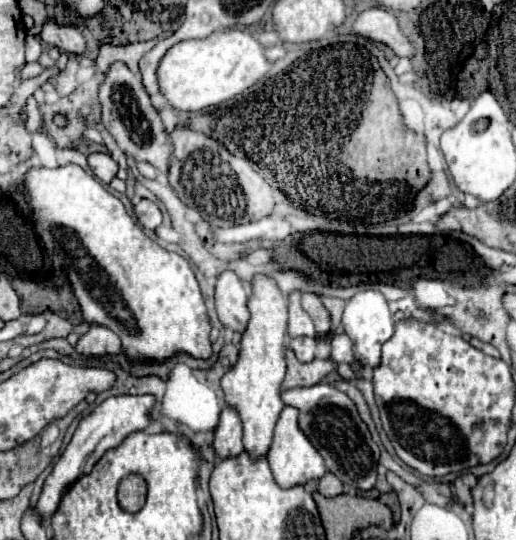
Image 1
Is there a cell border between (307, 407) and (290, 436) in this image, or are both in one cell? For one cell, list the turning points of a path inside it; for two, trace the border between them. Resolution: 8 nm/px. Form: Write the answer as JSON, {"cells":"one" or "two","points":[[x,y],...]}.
{"cells":"two","points":[[285,406],[293,406],[298,410],[298,428],[306,435],[306,438],[310,440],[312,446],[316,448],[323,459]]}

